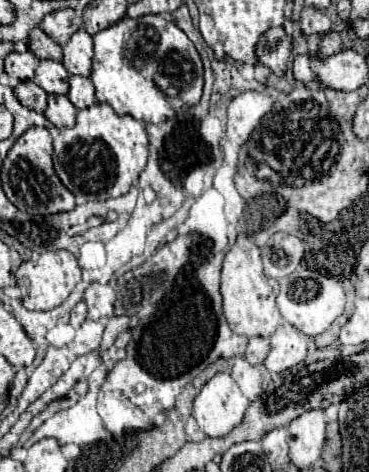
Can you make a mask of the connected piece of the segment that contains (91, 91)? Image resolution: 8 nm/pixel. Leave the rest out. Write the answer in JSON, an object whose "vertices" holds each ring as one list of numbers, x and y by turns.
{"vertices":[[71,76,69,78,69,94,67,98,73,102,75,108,87,108,95,104,95,88,91,78,85,76]]}

